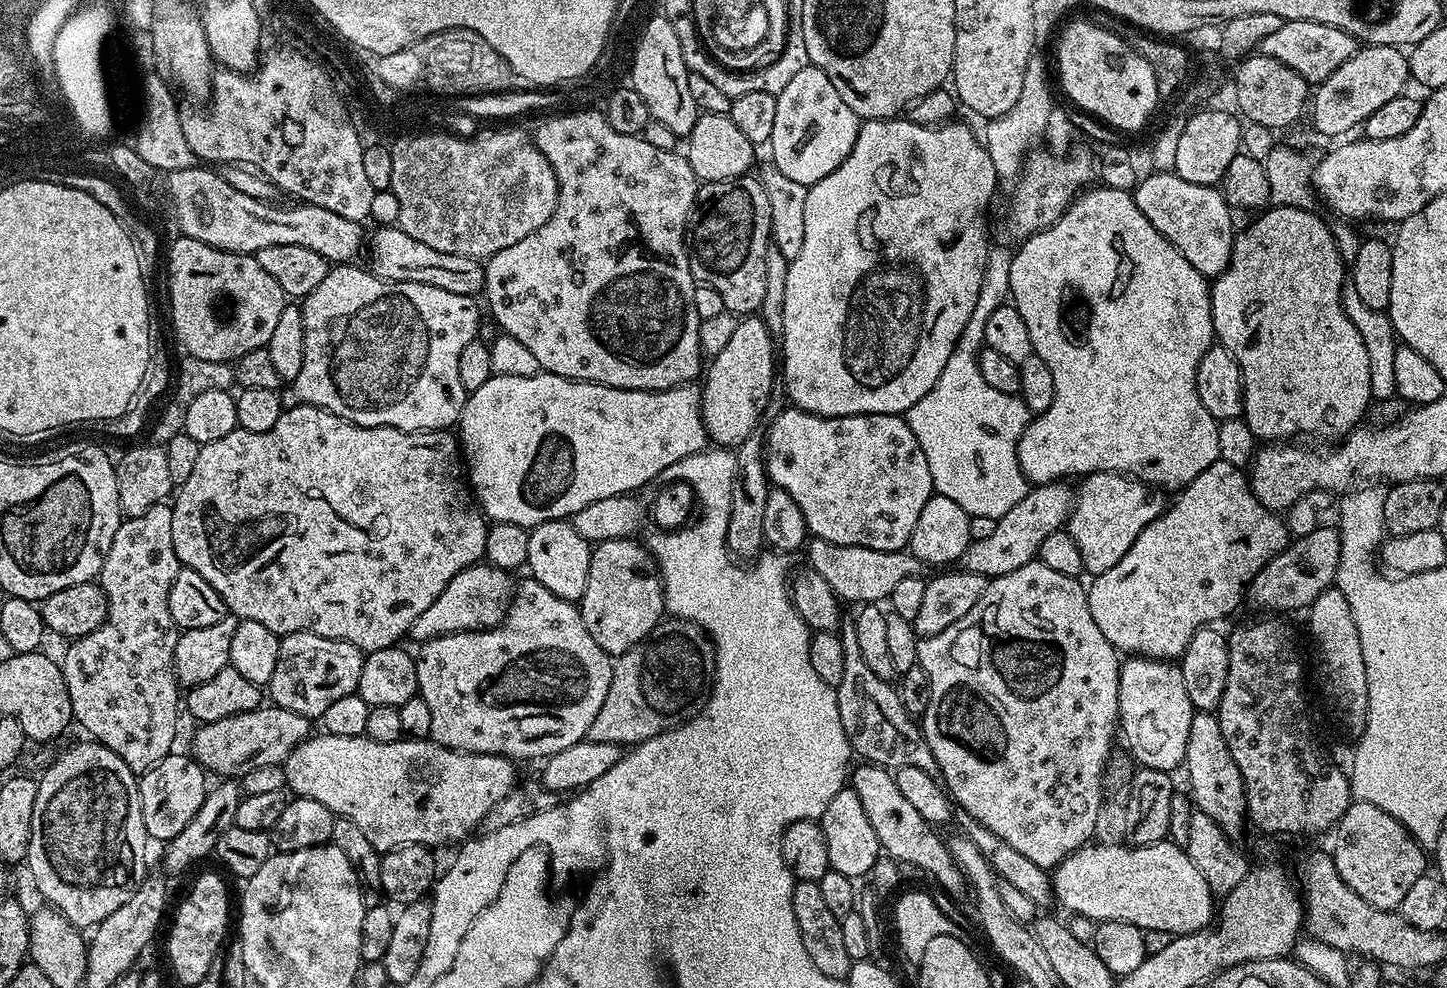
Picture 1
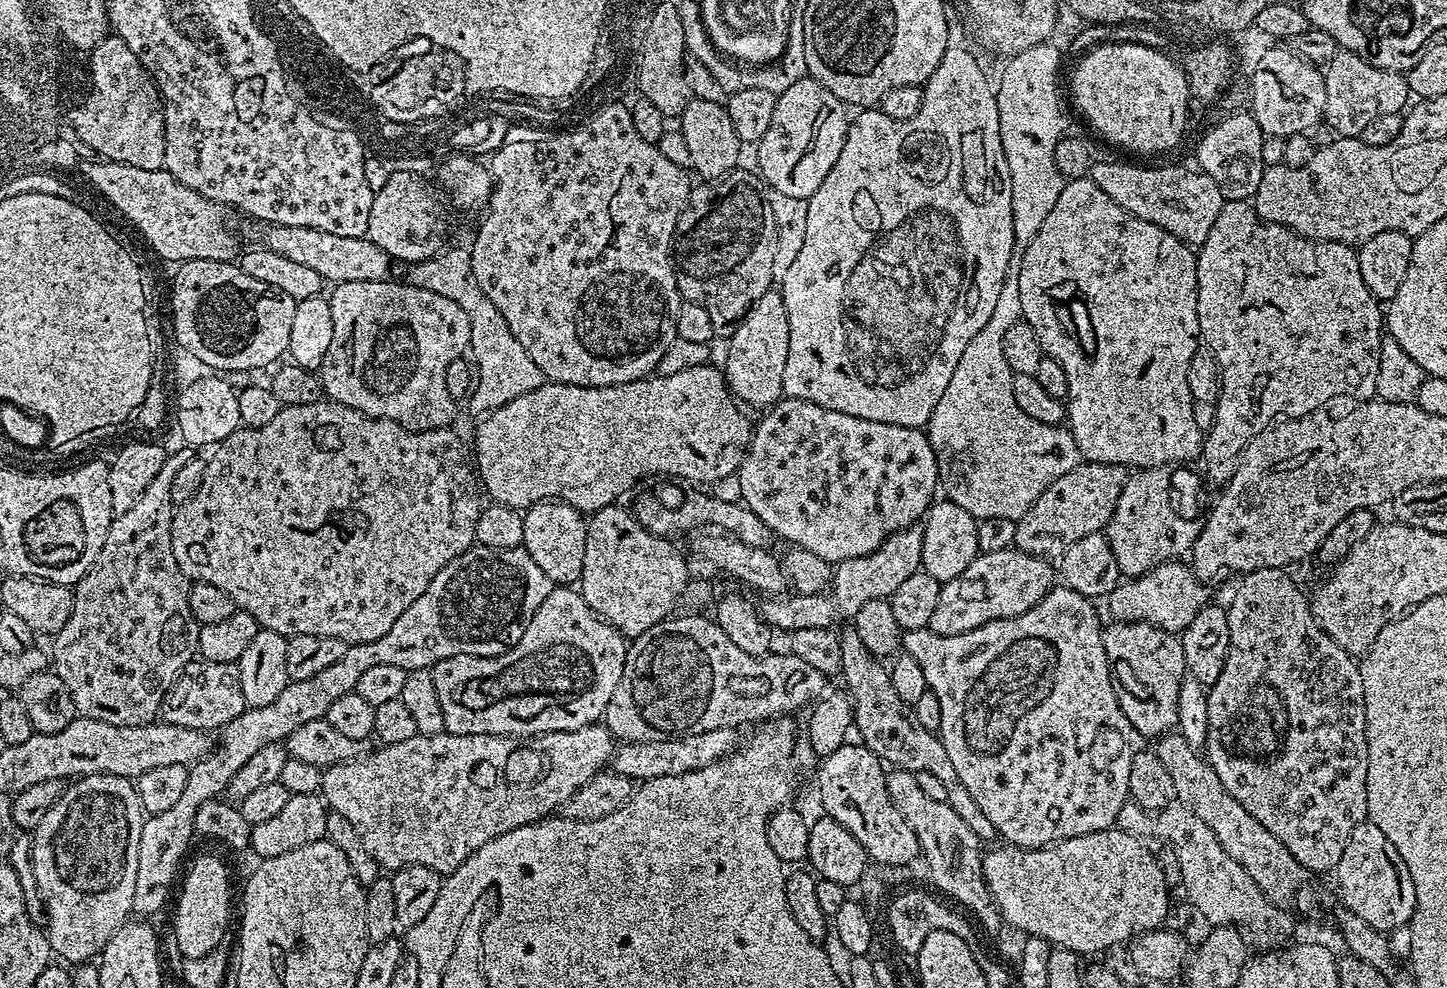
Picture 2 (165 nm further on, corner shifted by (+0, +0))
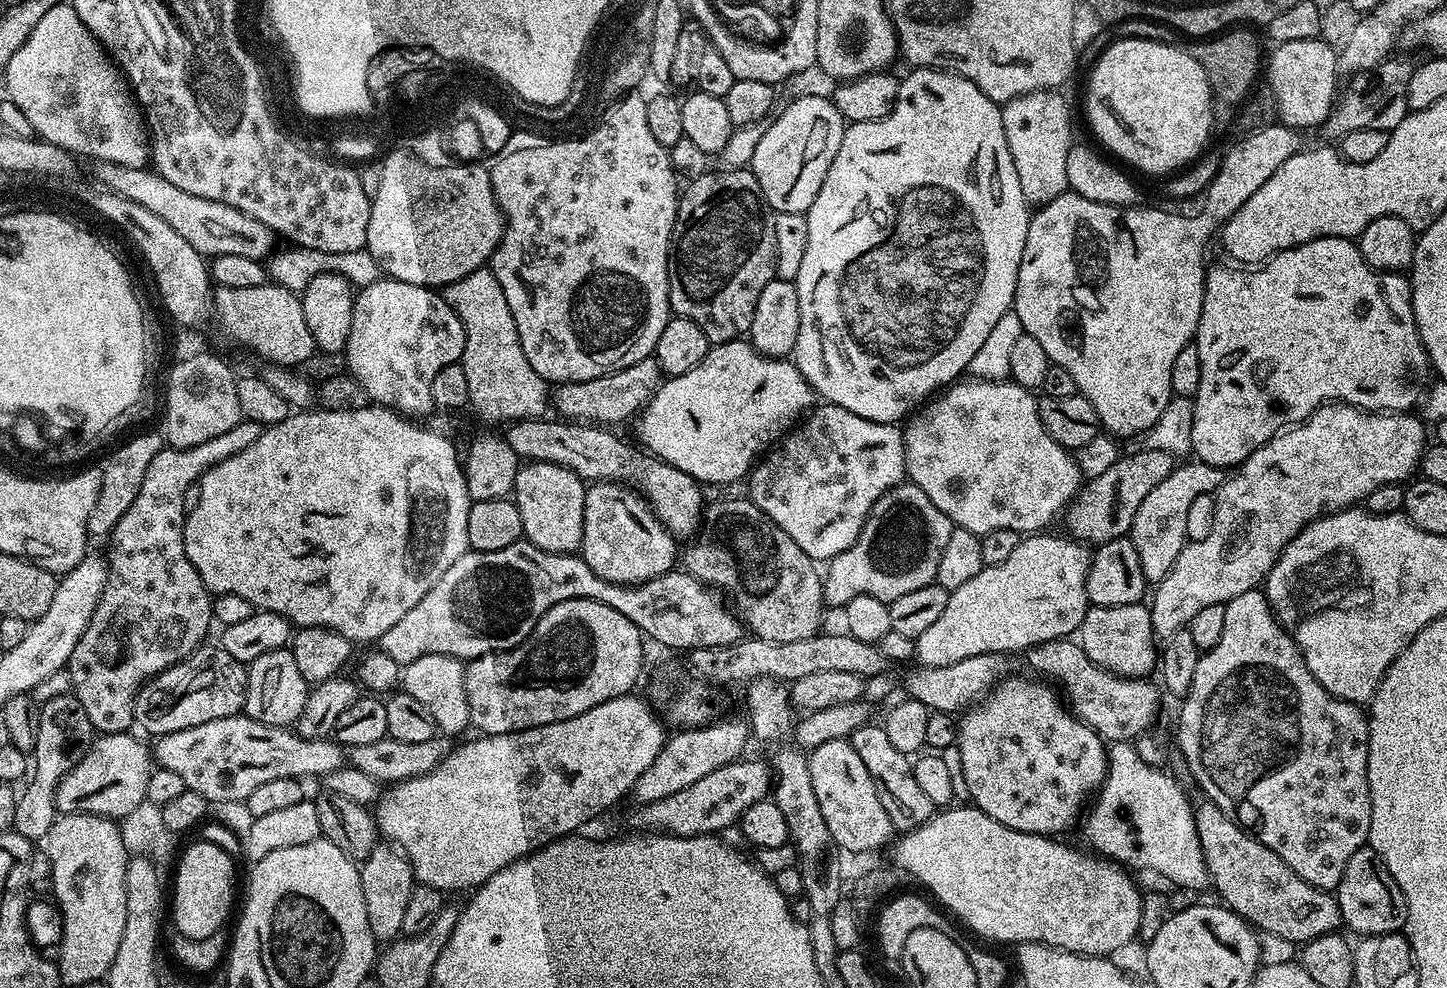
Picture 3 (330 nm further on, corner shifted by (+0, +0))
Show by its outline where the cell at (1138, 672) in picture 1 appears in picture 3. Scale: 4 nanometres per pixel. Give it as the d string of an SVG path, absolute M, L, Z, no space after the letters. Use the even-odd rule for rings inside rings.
M1143 603L1113 608L1089 607L1078 629L1078 643L1094 663L1117 676L1144 678L1158 664L1158 638L1152 633L1152 613Z

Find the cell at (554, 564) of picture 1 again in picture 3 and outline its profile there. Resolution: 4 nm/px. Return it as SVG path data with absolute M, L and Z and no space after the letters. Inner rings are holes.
M528 462L516 474L514 503L522 514L523 539L547 552L572 554L584 537L585 481L569 468L550 462Z

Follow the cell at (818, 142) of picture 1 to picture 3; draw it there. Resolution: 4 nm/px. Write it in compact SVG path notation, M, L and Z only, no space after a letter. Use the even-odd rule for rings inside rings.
M827 95L800 96L782 108L779 109L780 117L778 112L775 119L765 127L758 142L758 150L754 150L750 170L758 178L760 194L773 213L807 213L814 198L818 198L818 190L822 190L822 182L830 170L830 162L834 162L834 154L838 154L838 146L842 146L846 121Z

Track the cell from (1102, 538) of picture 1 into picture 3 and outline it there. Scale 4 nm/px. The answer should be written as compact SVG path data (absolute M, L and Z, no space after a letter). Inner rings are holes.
M1181 463L1173 468L1170 475L1162 478L1162 482L1158 482L1158 486L1154 486L1150 494L1146 494L1142 506L1138 506L1138 514L1134 514L1130 539L1134 542L1134 550L1138 550L1138 562L1142 562L1145 581L1158 582L1172 572L1178 554L1189 539L1188 515L1191 514L1196 499L1207 492L1208 495L1215 493L1225 482L1225 469L1216 468L1212 464L1191 463Z

